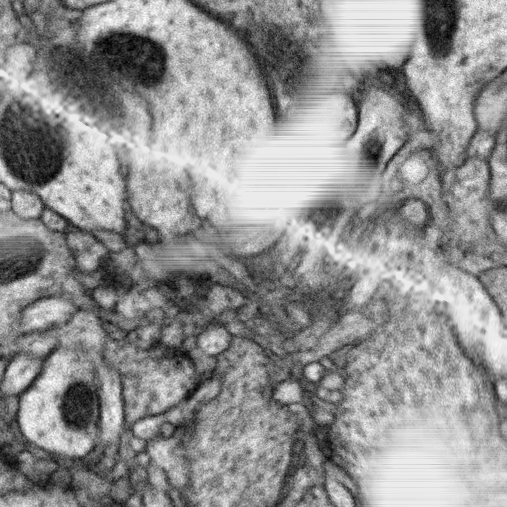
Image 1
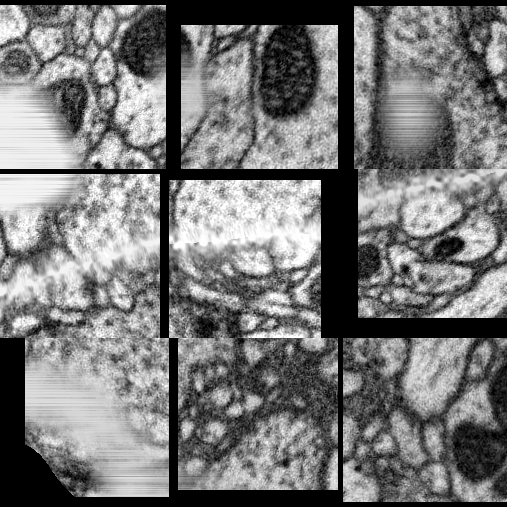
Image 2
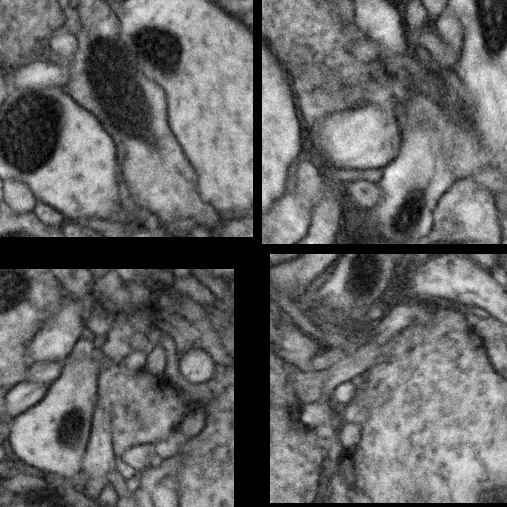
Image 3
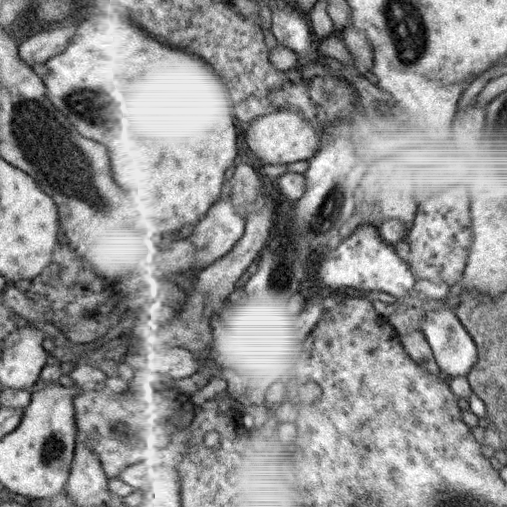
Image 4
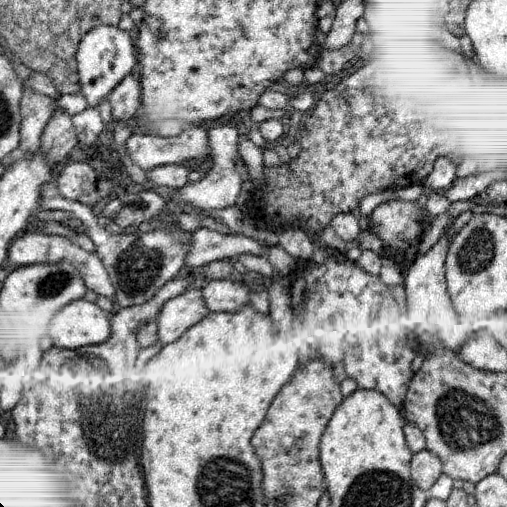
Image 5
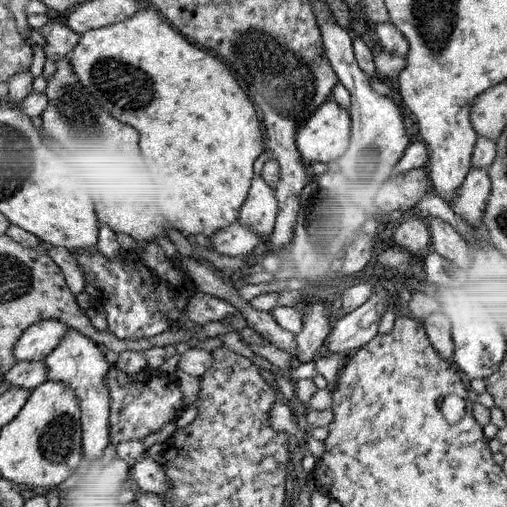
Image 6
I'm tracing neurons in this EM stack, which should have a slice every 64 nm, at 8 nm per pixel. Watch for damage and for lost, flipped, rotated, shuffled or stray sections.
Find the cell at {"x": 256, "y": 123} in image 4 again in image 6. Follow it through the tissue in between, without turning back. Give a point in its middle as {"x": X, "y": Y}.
{"x": 325, "y": 137}

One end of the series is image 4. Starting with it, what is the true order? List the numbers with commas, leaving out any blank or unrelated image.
4, 3, 1, 6, 5, 2

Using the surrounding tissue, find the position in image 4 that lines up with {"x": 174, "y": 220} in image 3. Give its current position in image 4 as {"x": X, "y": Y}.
{"x": 120, "y": 280}

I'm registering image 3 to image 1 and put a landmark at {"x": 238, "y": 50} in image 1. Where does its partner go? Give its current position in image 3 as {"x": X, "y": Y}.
{"x": 248, "y": 49}

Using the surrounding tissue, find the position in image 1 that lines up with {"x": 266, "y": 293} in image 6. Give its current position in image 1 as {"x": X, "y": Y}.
{"x": 280, "y": 290}

